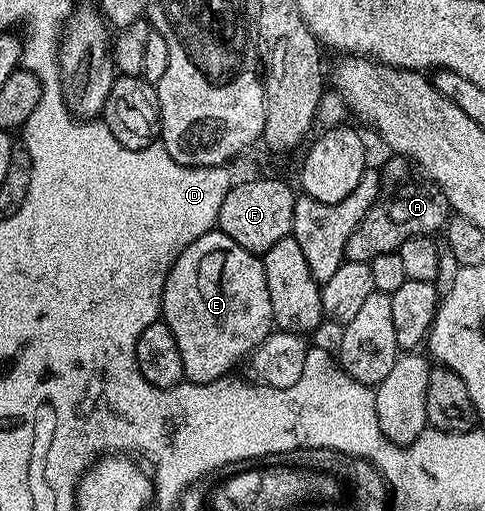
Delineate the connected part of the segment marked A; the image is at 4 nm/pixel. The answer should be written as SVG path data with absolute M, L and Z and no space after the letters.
M391 156L381 166L379 197L373 208L365 212L357 228L353 228L353 236L347 241L346 261L371 263L377 256L396 253L412 236L431 236L436 233L434 230L442 231L447 225L447 198L434 182L420 177L412 163L402 156Z

